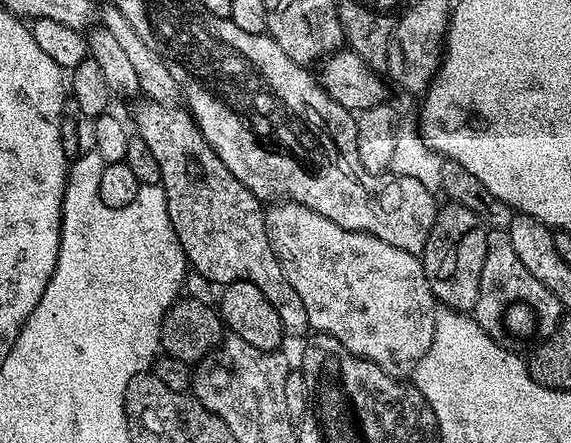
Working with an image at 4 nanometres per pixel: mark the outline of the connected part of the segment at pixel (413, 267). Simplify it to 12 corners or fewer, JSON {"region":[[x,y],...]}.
{"region":[[289,200],[272,250],[309,327],[395,378],[434,340],[423,261]]}

